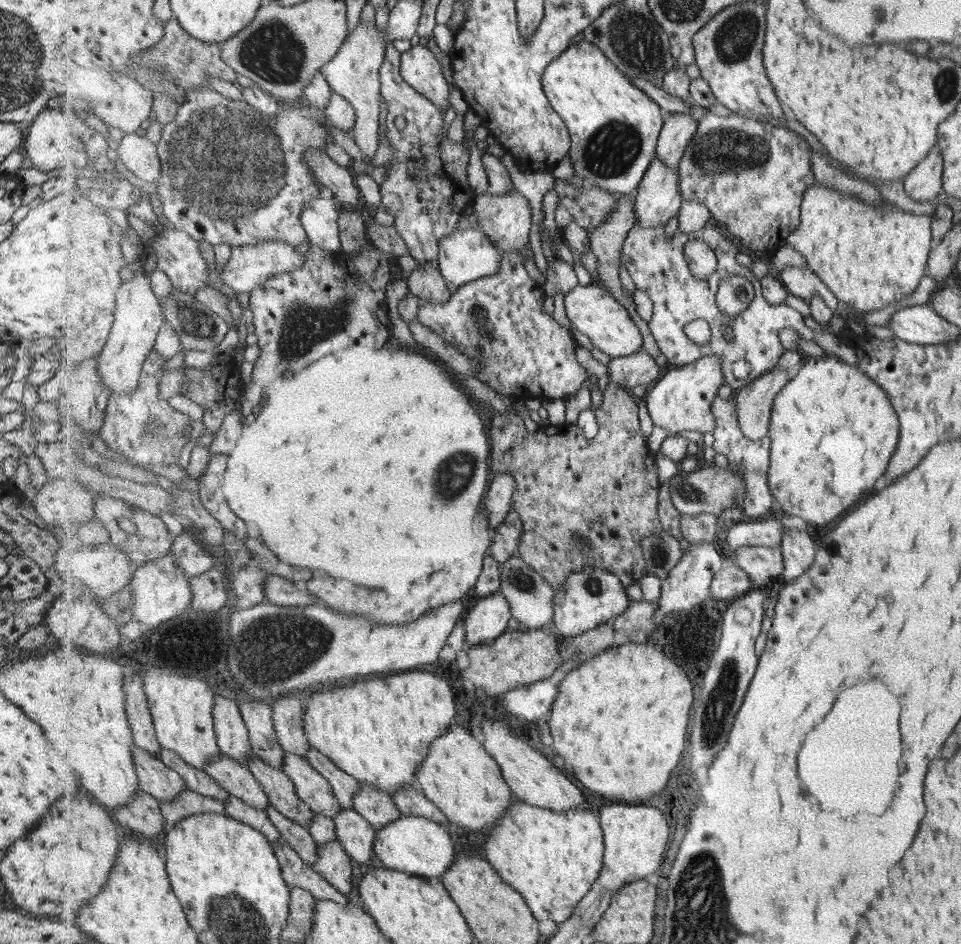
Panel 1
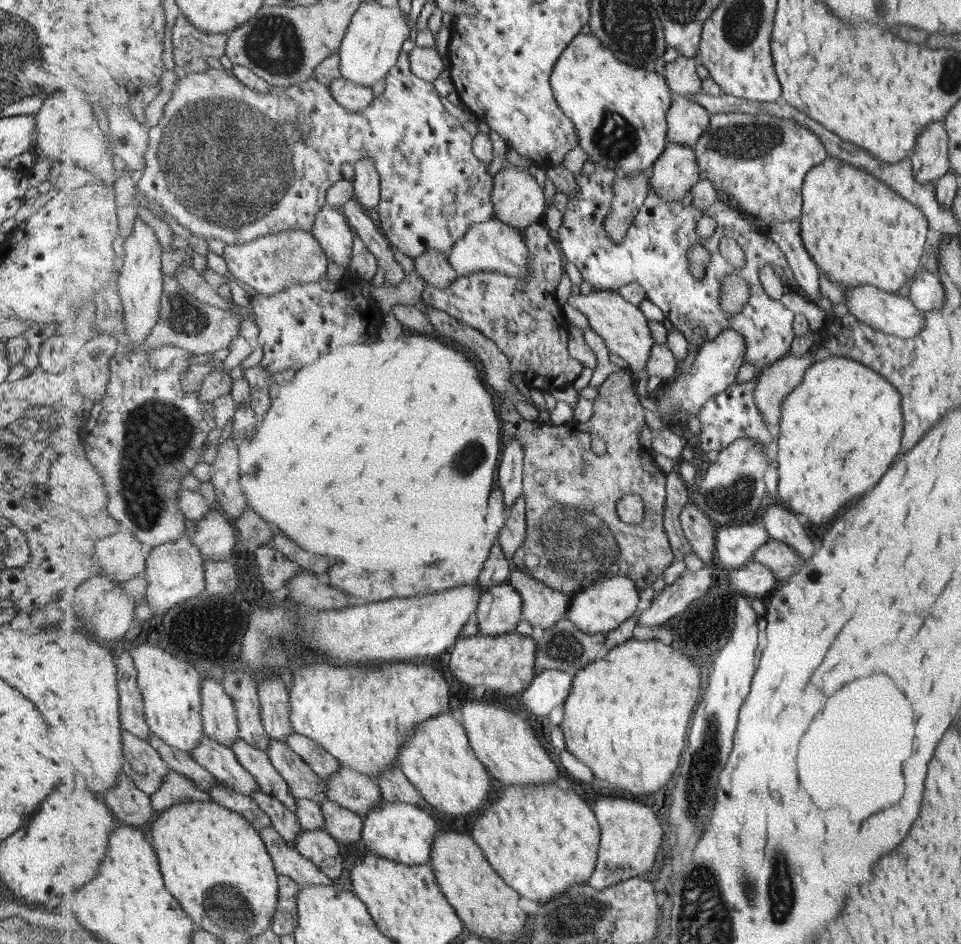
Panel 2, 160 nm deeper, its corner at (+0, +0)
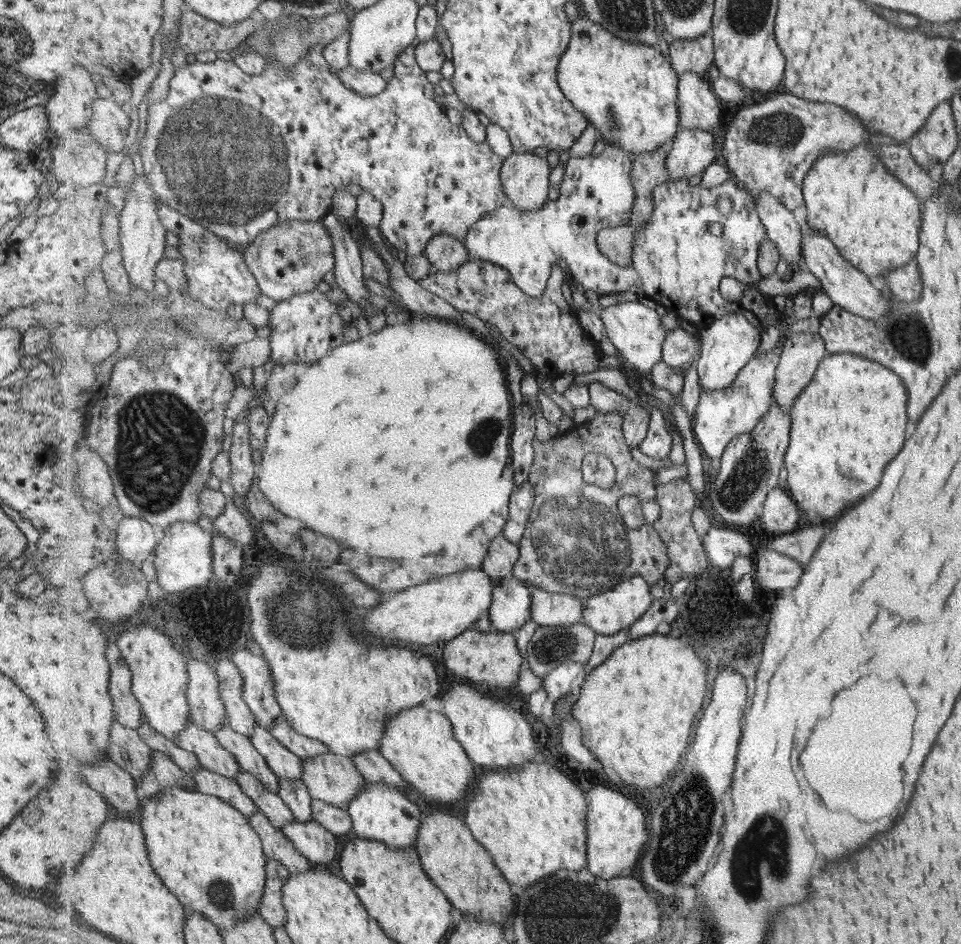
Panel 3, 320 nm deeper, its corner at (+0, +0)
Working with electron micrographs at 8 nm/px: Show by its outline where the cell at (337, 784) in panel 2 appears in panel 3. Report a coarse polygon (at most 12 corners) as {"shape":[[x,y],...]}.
{"shape":[[351,757],[304,759],[313,799],[345,808],[367,784]]}

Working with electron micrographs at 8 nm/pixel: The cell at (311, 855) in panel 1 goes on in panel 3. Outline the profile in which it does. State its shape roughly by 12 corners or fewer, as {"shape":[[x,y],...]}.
{"shape":[[241,770],[242,791],[282,829],[295,819],[281,795]]}

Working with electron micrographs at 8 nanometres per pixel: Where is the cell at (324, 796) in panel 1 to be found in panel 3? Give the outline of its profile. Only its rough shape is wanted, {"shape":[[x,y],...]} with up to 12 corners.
{"shape":[[257,724],[250,740],[274,773],[301,779],[304,759]]}

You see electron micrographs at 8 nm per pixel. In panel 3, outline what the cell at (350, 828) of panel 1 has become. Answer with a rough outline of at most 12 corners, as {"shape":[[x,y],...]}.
{"shape":[[312,800],[313,820],[335,836],[349,834],[347,808]]}

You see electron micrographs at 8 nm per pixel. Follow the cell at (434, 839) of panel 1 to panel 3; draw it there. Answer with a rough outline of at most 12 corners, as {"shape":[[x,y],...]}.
{"shape":[[367,782],[347,804],[357,837],[415,846],[424,817],[403,791]]}

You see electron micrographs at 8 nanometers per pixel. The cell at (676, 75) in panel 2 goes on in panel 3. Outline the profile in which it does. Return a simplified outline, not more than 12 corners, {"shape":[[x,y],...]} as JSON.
{"shape":[[711,32],[674,40],[669,56],[679,78],[707,79],[715,55]]}

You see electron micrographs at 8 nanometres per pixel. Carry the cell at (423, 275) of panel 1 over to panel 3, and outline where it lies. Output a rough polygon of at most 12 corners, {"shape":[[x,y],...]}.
{"shape":[[441,233],[424,255],[451,272],[471,259],[465,239]]}

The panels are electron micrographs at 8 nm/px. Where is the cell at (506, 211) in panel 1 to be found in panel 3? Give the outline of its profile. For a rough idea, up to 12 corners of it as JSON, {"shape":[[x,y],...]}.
{"shape":[[533,151],[505,159],[502,181],[511,206],[549,202],[553,170]]}

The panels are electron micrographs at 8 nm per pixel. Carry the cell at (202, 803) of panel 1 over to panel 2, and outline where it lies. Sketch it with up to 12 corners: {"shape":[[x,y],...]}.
{"shape":[[171,768],[151,797],[157,814],[185,801],[213,801]]}

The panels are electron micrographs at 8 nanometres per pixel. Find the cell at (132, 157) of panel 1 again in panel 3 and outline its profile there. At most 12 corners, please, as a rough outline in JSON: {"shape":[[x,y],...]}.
{"shape":[[102,91],[89,132],[123,150],[131,124],[121,101]]}

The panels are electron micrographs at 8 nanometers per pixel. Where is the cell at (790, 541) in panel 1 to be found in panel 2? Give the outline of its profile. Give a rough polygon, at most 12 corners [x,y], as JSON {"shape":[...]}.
{"shape":[[772,504],[762,520],[771,538],[807,562],[815,542],[797,516]]}

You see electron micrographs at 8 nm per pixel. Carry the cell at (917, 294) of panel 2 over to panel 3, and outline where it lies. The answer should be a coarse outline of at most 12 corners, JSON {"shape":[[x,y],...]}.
{"shape":[[914,260],[885,273],[893,295],[914,301],[922,289]]}

